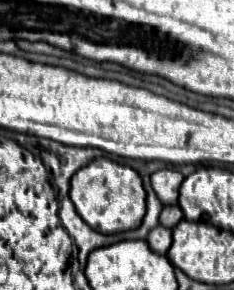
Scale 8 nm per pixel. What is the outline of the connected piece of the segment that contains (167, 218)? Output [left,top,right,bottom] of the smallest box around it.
[160,205,184,229]

